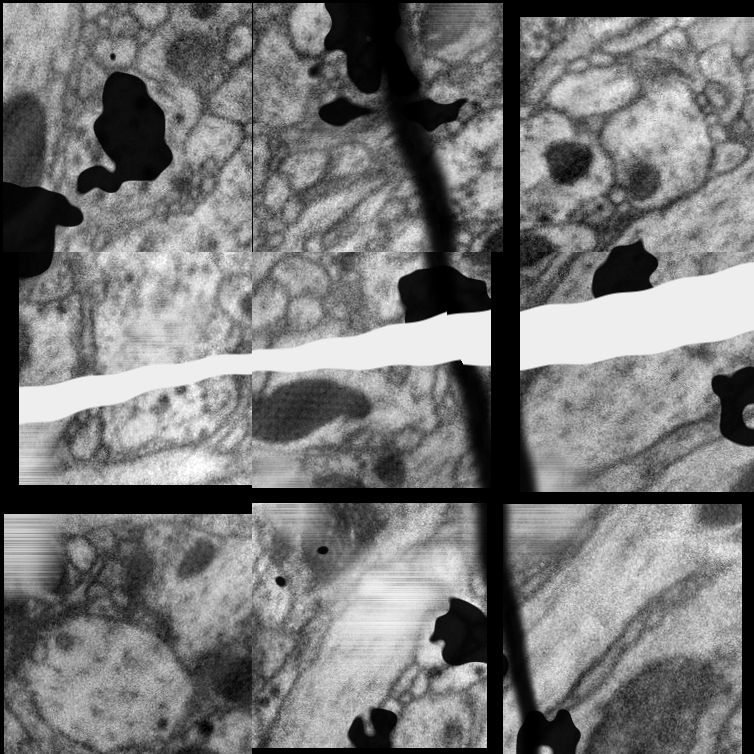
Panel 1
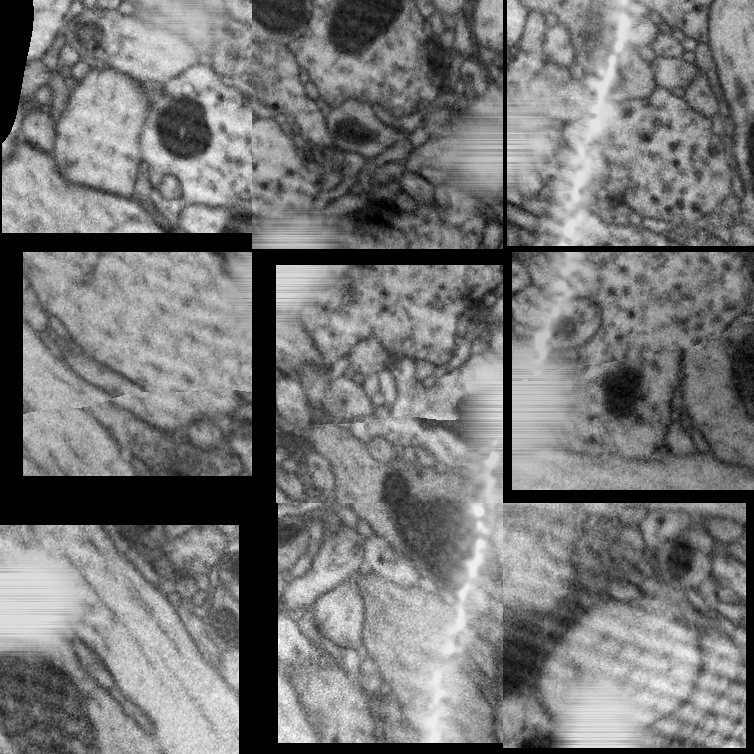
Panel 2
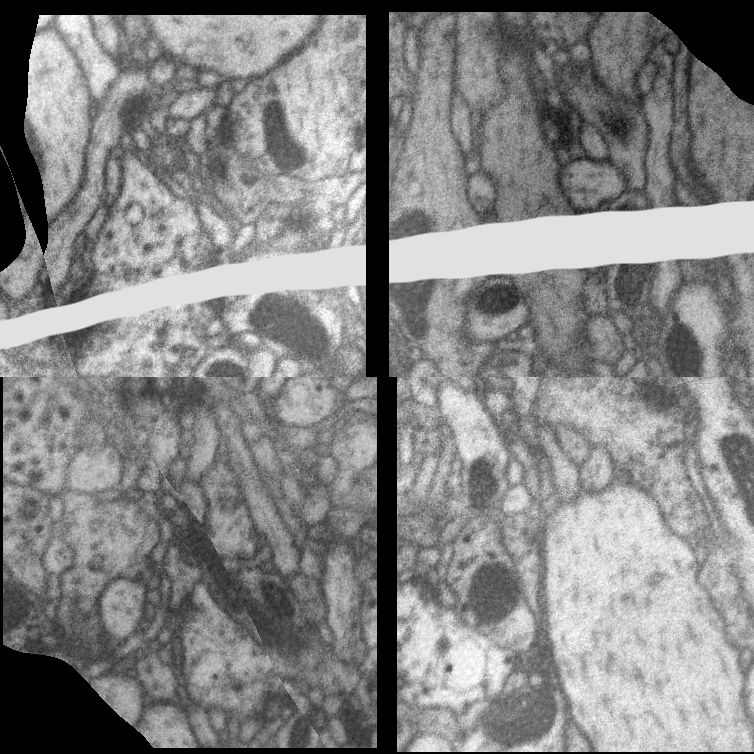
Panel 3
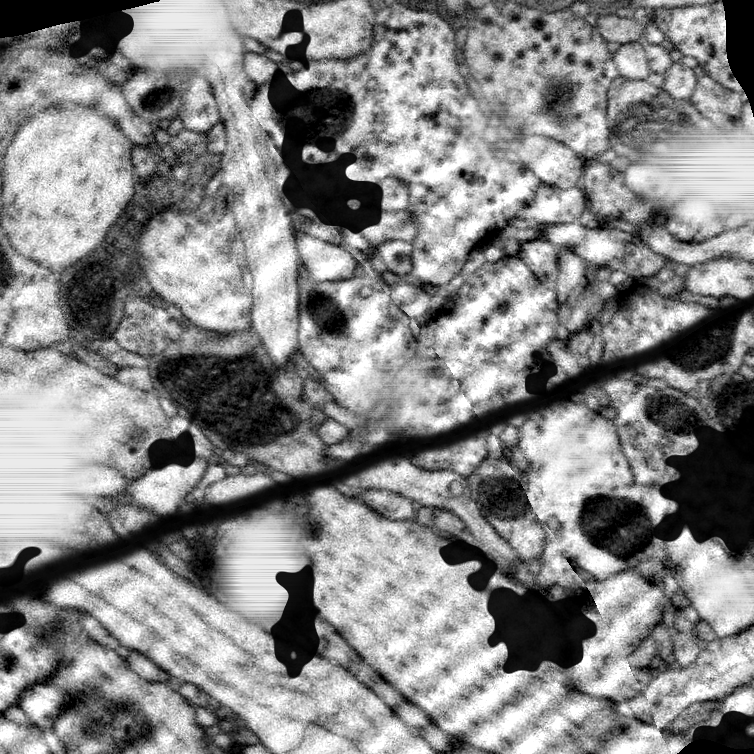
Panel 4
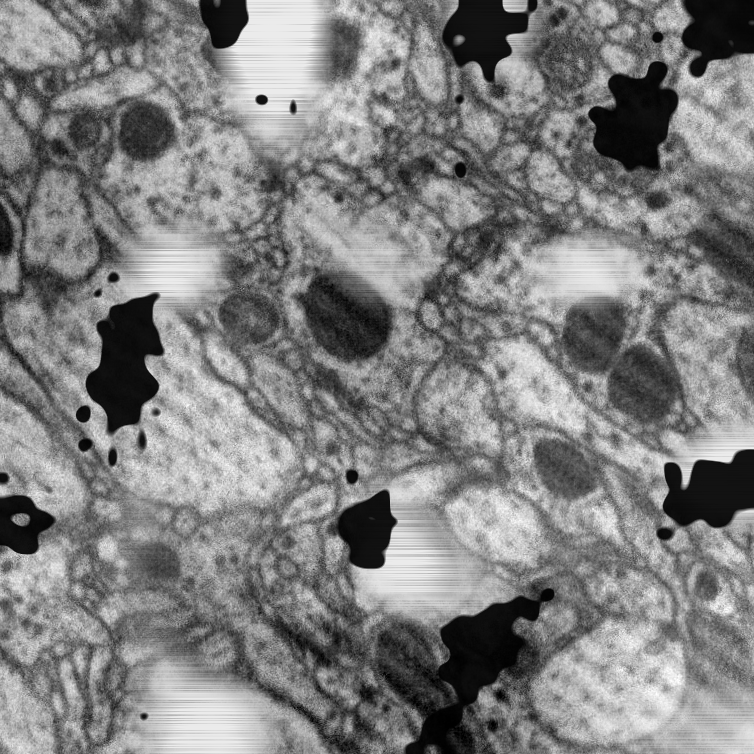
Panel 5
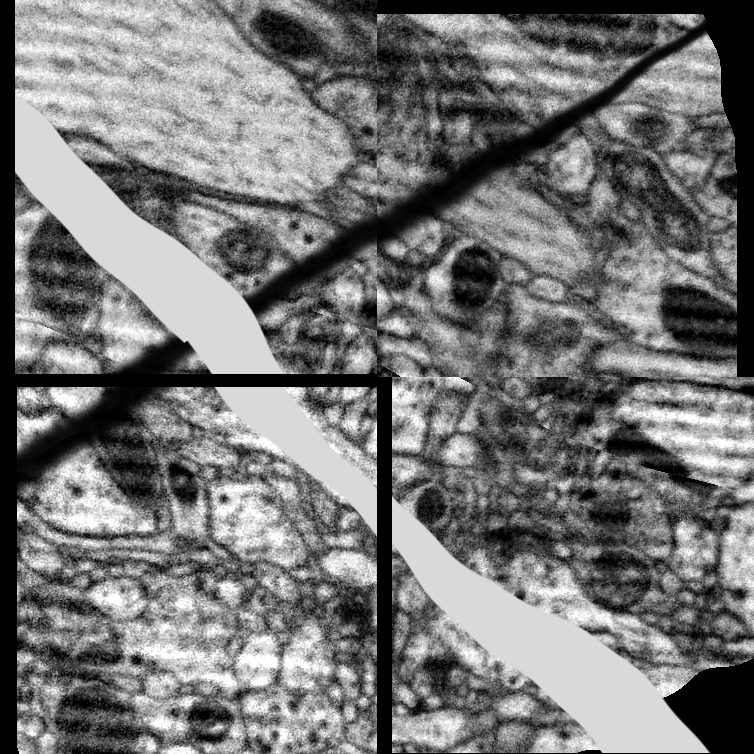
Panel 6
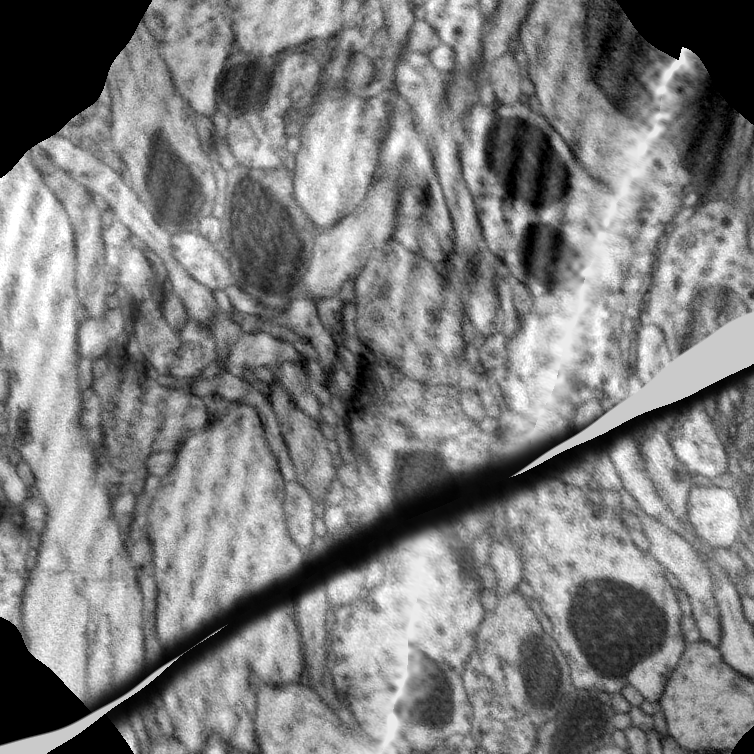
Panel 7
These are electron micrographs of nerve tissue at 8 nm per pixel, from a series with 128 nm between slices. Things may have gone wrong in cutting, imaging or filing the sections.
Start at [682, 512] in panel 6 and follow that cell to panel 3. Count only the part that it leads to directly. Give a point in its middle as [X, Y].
[186, 105]

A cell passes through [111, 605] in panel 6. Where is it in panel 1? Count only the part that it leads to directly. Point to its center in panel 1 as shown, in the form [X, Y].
[318, 20]

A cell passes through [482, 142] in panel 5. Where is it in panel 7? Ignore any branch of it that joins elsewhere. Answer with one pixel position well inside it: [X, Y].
[670, 478]

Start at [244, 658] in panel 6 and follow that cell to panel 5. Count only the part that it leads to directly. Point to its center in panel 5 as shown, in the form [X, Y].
[544, 175]

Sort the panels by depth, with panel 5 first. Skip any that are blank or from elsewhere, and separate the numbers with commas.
5, 7, 4, 2, 1, 3, 6

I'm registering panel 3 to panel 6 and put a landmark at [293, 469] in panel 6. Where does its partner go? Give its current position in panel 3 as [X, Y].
[287, 472]

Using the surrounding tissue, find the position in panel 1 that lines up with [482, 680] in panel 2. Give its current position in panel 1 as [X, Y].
[284, 680]

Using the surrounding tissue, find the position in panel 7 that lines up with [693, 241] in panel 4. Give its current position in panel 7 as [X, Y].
[697, 524]

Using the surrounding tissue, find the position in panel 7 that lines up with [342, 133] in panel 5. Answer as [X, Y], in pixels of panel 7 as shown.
[538, 531]

